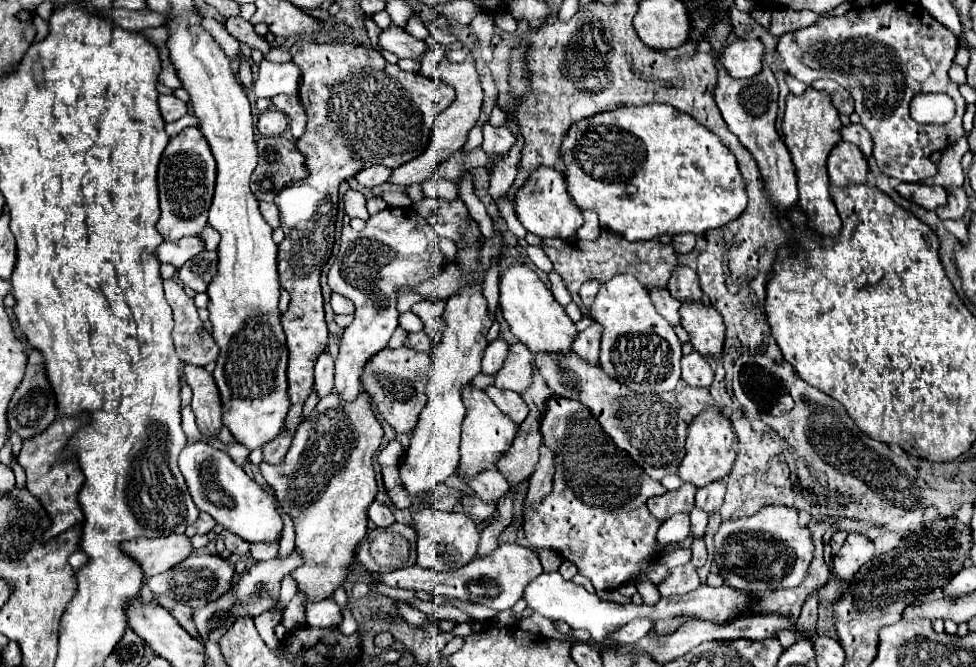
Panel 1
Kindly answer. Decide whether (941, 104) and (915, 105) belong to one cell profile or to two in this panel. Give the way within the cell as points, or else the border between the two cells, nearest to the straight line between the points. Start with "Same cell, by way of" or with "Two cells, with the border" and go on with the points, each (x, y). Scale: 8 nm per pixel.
Same cell, by way of (928, 105)

